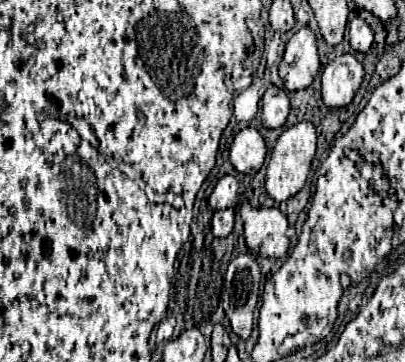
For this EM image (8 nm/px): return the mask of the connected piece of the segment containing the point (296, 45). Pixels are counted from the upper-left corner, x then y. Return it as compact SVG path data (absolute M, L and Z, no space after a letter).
M300 28L286 44L284 58L280 62L280 78L286 90L308 88L320 70L316 38L310 28Z

